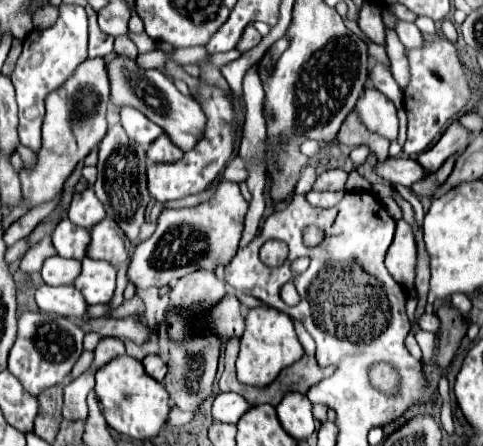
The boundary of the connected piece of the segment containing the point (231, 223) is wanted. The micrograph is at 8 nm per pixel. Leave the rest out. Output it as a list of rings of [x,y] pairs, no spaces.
[[[221,180],[207,202],[191,208],[165,208],[157,220],[155,234],[135,248],[129,266],[129,280],[137,288],[163,288],[191,274],[193,266],[207,272],[223,270],[237,252],[247,206],[249,204],[241,196],[239,184]]]

